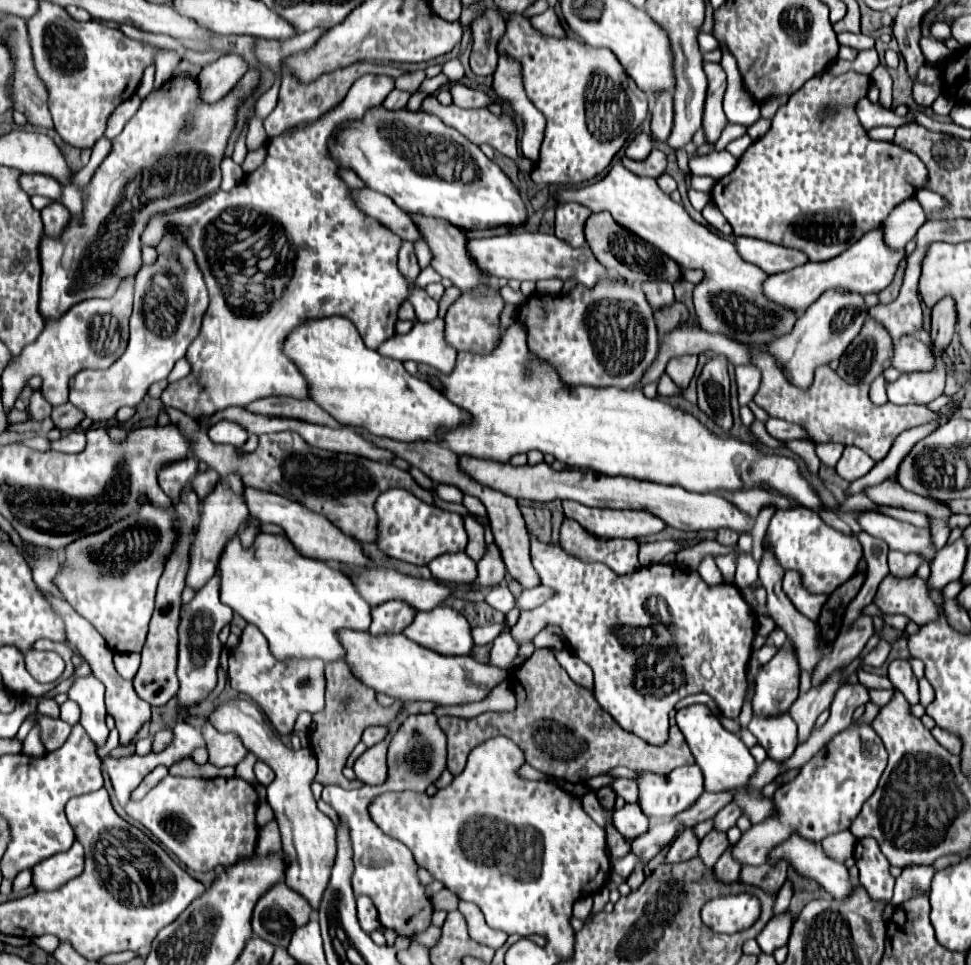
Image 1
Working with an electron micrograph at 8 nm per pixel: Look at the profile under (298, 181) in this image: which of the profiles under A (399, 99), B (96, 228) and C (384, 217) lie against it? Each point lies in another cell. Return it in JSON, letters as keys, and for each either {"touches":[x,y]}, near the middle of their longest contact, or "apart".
{"A":{"touches":[386,96]},"B":{"touches":[172,210]},"C":{"touches":[374,217]}}

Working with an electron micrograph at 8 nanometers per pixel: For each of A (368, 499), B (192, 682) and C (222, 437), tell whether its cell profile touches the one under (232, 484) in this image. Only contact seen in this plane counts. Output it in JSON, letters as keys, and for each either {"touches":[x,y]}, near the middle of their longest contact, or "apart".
{"A":{"touches":[239,474]},"B":{"touches":[207,580]},"C":"apart"}

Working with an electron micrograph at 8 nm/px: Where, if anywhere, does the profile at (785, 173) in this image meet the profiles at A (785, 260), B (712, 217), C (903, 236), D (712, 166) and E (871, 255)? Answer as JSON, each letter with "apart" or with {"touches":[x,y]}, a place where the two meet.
{"A":{"touches":[774,243]},"B":{"touches":[723,216]},"C":{"touches":[896,206]},"D":{"touches":[728,173]},"E":{"touches":[847,247]}}

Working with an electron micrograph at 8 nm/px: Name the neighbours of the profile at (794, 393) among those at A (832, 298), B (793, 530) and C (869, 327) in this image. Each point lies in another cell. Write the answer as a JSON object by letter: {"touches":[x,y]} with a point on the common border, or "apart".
{"A":{"touches":[785,373]},"B":"apart","C":{"touches":[848,382]}}

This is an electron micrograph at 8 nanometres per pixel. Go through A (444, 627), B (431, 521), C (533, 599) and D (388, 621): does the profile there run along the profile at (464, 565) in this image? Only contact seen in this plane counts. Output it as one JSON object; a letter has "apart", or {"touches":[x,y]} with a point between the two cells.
{"A":"apart","B":{"touches":[445,553]},"C":"apart","D":"apart"}

